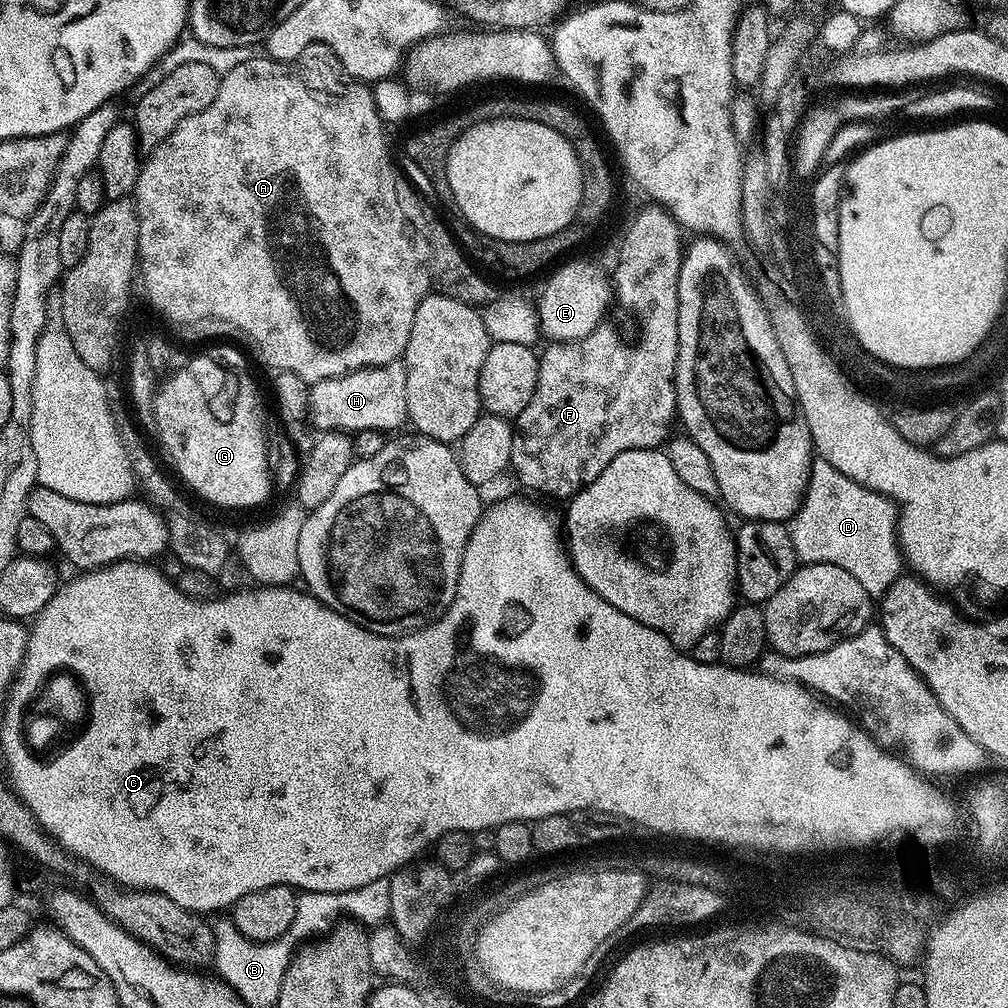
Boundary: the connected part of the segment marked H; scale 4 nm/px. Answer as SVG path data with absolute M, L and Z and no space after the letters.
M400 360L389 364L380 364L377 368L360 368L356 372L347 372L344 376L335 376L319 380L309 387L308 417L310 424L320 428L316 430L335 430L345 434L355 434L362 430L376 428L385 434L391 428L400 428L408 420L406 406L406 370Z

